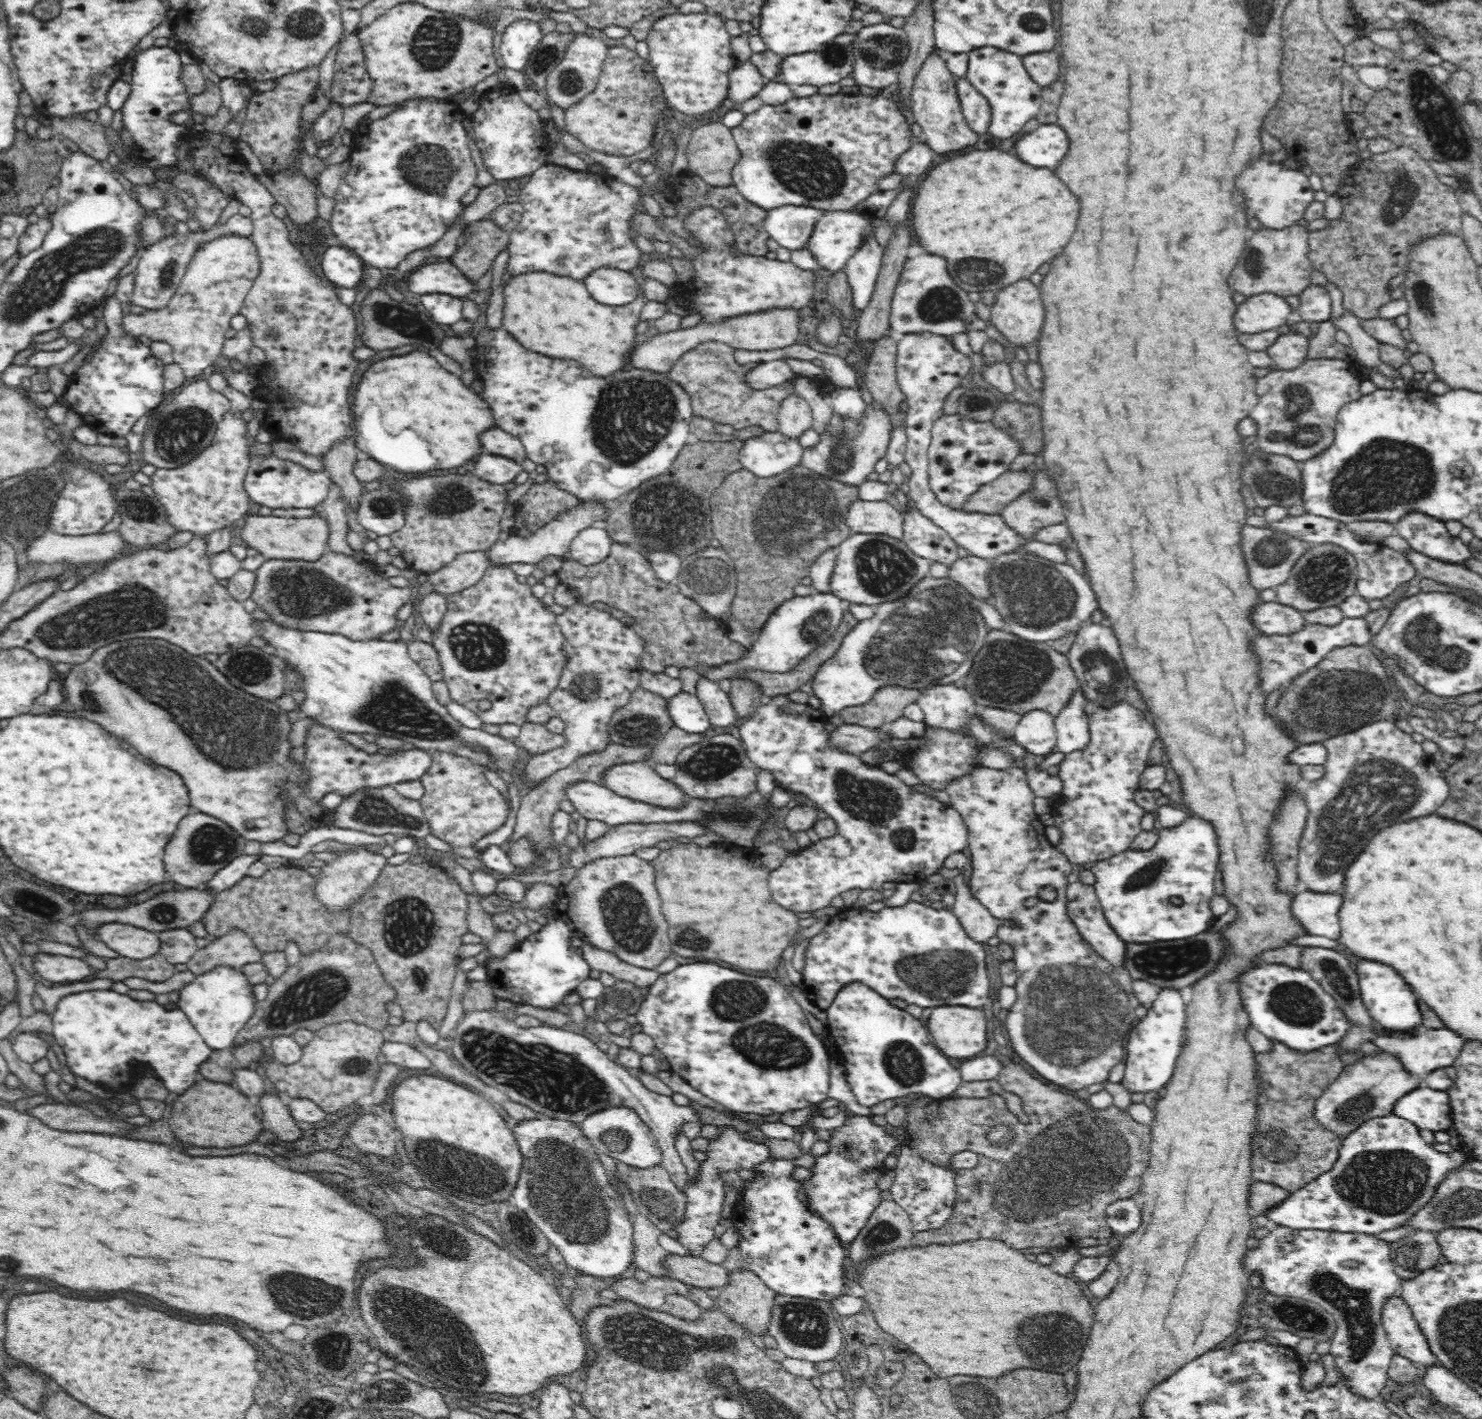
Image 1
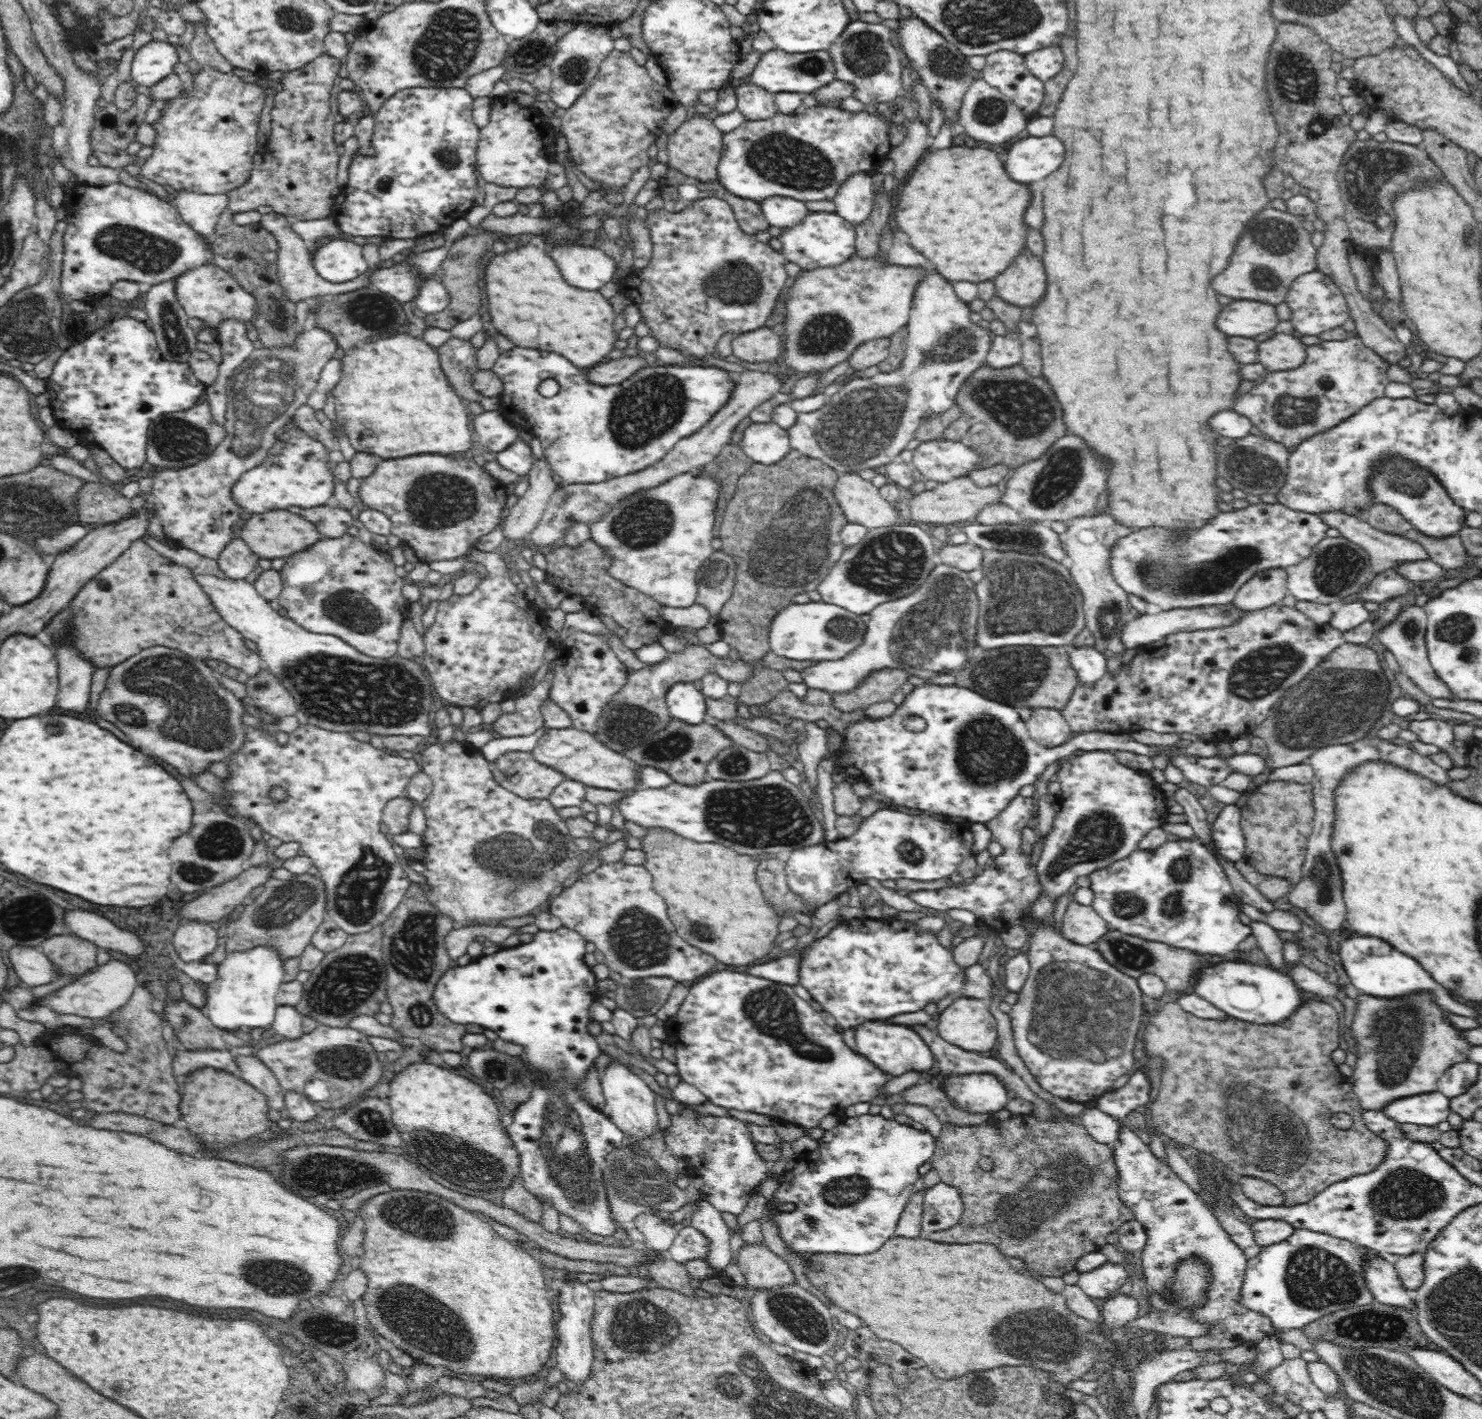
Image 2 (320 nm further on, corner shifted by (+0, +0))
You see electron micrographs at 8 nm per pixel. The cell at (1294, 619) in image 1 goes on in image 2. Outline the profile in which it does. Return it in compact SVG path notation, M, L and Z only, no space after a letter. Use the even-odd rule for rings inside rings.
M1232 603L1220 606L1198 606L1198 608L1174 608L1162 611L1155 615L1145 613L1127 622L1121 632L1122 644L1125 648L1142 648L1153 642L1164 638L1166 634L1176 634L1178 632L1190 632L1195 630L1206 630L1228 626L1234 621L1239 621L1247 612L1236 609Z

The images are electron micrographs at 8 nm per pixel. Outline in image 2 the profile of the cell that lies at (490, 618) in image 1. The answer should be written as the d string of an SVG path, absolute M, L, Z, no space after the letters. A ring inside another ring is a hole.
M476 547L469 551L470 562L488 566L488 576L480 585L464 596L454 593L448 600L440 601L437 607L434 623L425 630L423 641L425 652L423 667L427 670L434 692L440 698L456 707L470 706L481 711L490 702L500 703L506 692L516 692L520 684L524 684L524 676L536 672L544 664L544 652L552 646L552 640L546 633L549 629L546 618L542 616L532 601L524 598L524 593L518 592L518 586L512 584L515 578L508 575L509 562L494 552L483 552Z

